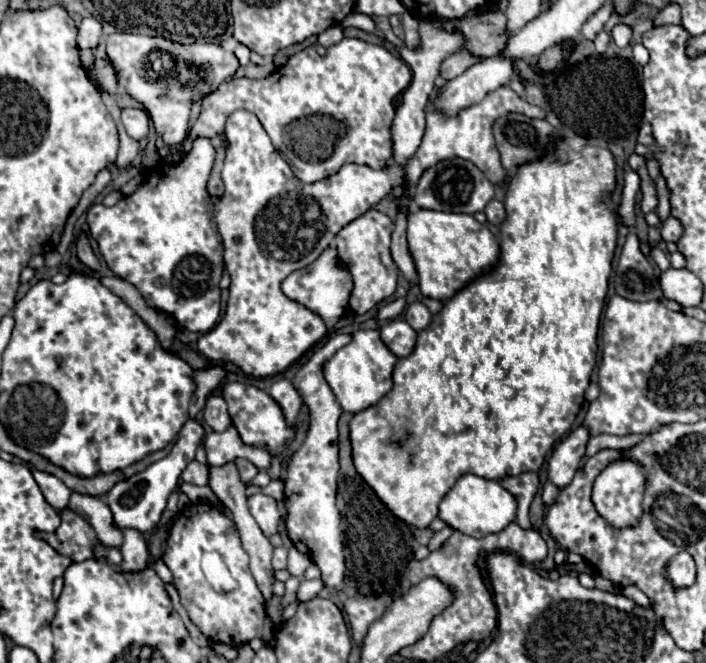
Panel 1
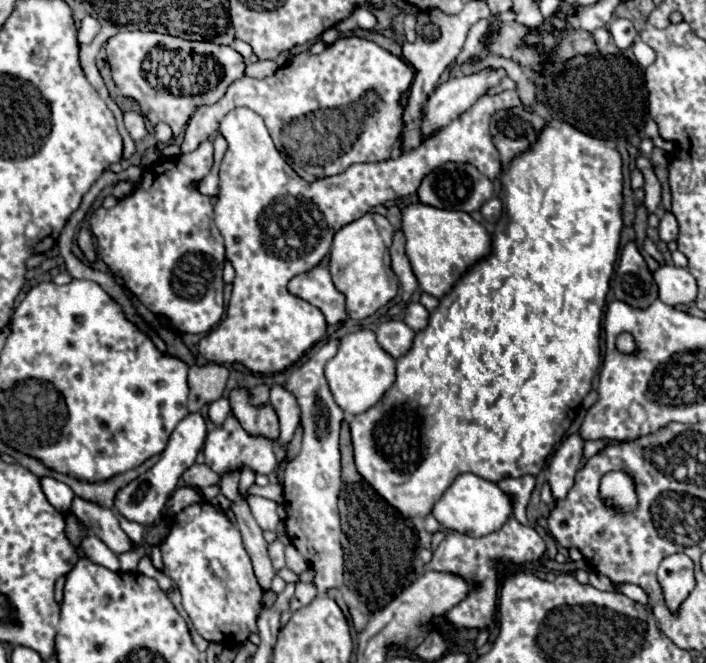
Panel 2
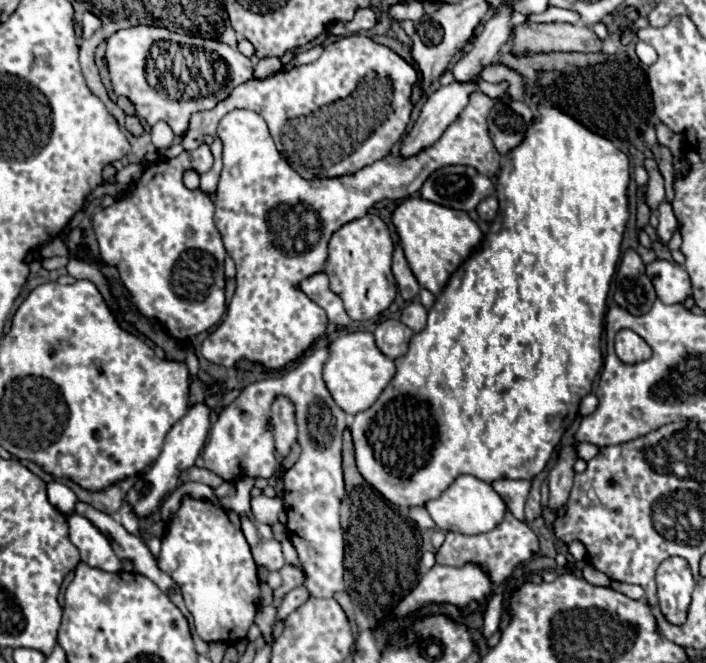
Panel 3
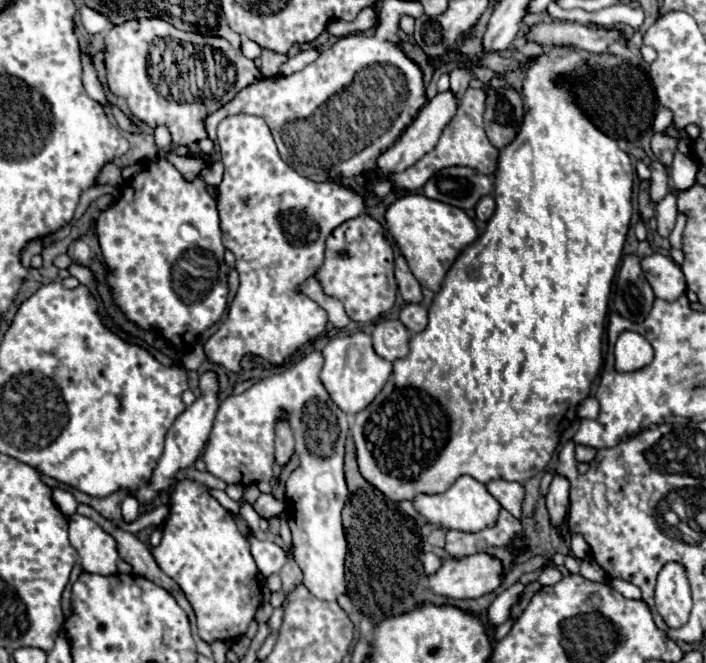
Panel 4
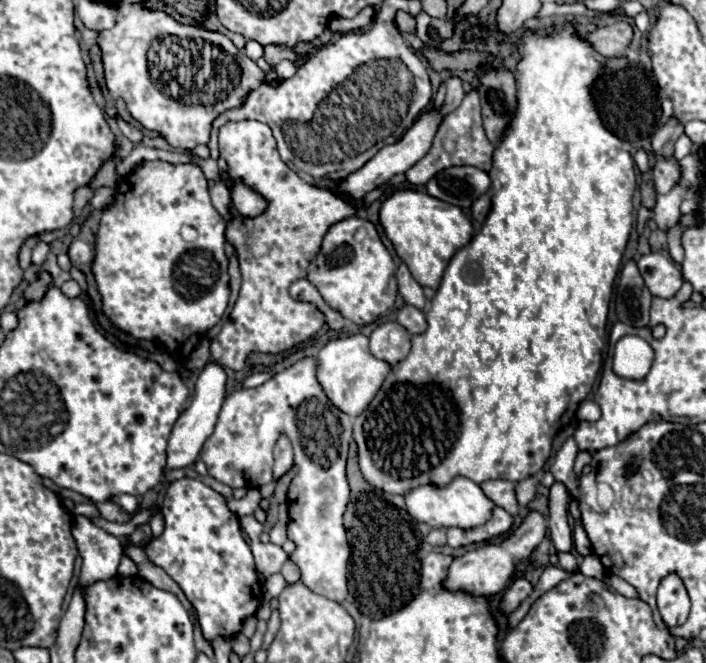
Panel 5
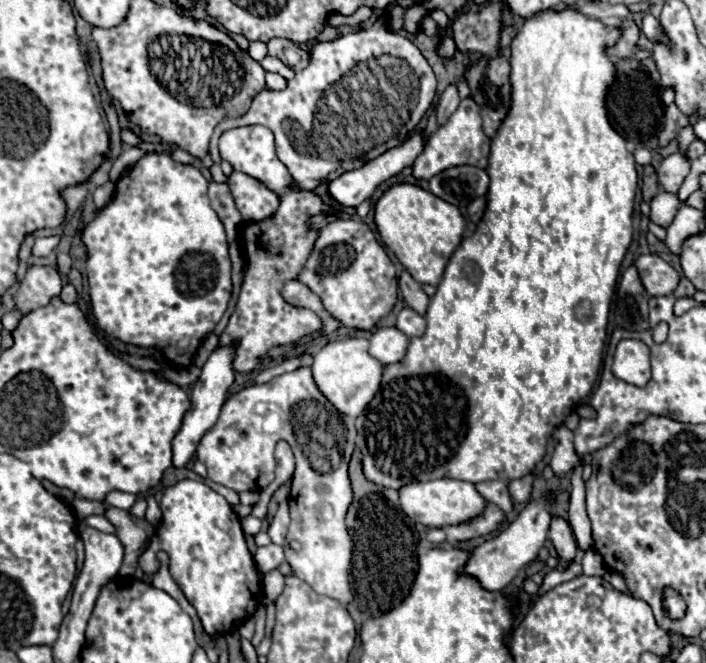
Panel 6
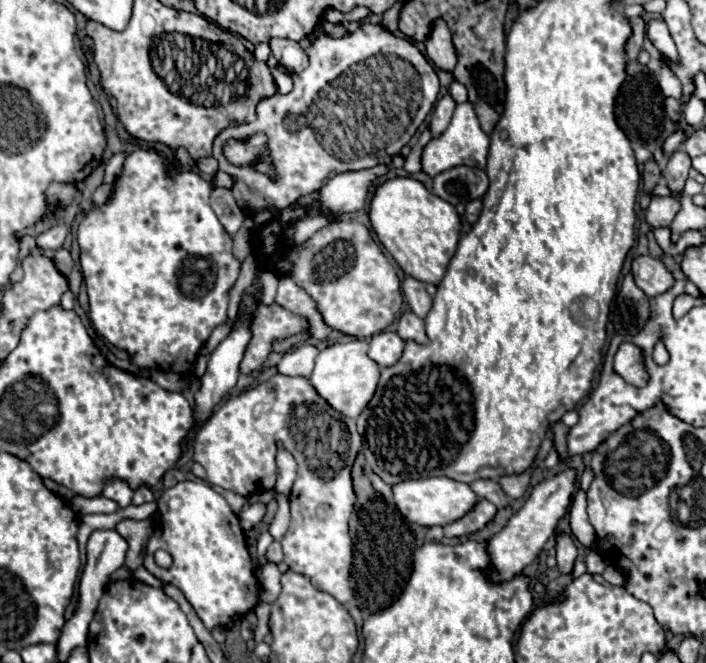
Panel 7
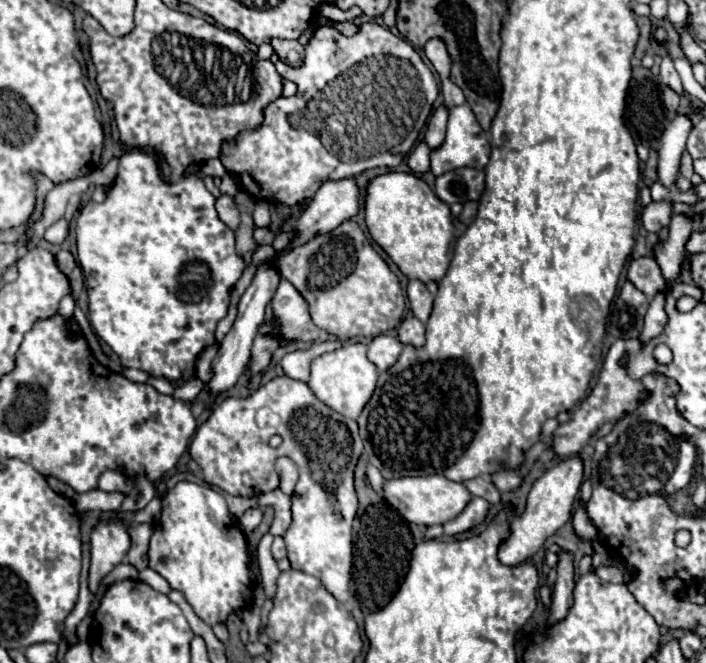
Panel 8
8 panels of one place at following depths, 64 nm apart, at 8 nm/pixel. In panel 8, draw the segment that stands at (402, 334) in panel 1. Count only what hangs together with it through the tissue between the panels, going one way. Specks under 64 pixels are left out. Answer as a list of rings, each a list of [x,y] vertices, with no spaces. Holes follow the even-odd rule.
[[[388,334],[372,338],[368,344],[368,360],[382,372],[388,370],[398,360],[400,352],[402,352],[402,344]]]

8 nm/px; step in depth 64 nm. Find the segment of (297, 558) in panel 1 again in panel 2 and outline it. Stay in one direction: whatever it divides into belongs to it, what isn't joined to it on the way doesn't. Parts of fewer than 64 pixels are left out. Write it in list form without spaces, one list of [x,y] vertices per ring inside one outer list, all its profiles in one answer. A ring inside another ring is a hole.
[[[292,544],[286,546],[286,566],[296,574],[302,574],[308,568],[308,562],[298,554],[298,550]]]

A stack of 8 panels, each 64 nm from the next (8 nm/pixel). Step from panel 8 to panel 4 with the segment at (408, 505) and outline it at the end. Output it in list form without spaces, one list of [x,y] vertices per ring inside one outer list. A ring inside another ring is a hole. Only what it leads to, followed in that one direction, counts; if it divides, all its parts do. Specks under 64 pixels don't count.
[[[460,476],[446,492],[442,494],[416,494],[412,500],[416,512],[426,518],[432,526],[444,530],[462,530],[462,532],[478,532],[480,528],[488,528],[496,524],[496,516],[500,512],[500,504],[488,494],[486,486],[470,476]]]

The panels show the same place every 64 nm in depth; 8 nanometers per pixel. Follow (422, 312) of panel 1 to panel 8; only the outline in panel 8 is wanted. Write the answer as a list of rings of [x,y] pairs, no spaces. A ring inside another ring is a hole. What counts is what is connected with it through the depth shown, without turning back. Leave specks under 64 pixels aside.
[[[414,316],[412,318],[406,318],[400,328],[398,328],[398,338],[400,342],[406,346],[424,346],[424,324],[420,320],[416,320]]]

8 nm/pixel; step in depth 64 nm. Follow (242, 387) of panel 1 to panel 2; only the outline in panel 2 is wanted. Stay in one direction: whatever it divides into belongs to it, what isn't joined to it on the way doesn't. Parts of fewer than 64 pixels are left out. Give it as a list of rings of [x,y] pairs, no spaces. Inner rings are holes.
[[[232,390],[230,392],[230,402],[232,402],[232,412],[234,416],[240,420],[240,424],[252,432],[252,434],[260,434],[266,438],[276,440],[276,432],[278,432],[278,420],[276,414],[272,412],[270,406],[250,406],[248,404],[248,390]]]

